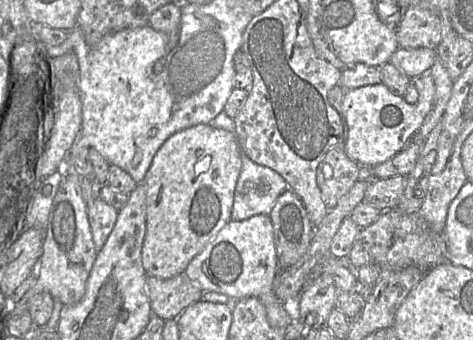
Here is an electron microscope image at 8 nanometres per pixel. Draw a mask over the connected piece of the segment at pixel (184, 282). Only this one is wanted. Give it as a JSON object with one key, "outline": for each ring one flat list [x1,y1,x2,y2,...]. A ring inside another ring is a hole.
{"outline":[[185,273,169,279,148,275,146,290,153,315,164,321,177,319,184,309,199,301,204,293]]}

